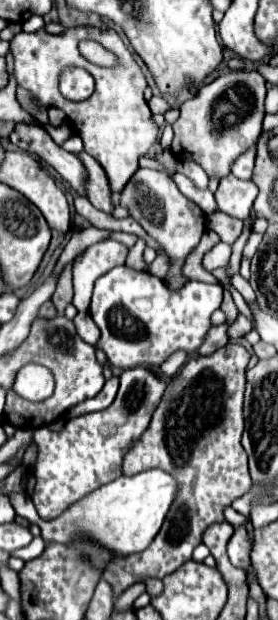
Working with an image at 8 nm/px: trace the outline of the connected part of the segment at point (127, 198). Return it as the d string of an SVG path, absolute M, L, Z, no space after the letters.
M139 168L133 174L131 182L127 182L127 186L123 188L123 194L121 194L121 206L129 208L131 216L143 226L143 230L169 256L169 270L167 270L167 276L163 278L165 286L173 292L183 288L189 282L189 278L183 274L185 260L197 248L197 244L207 228L205 212L195 202L187 200L169 176L165 176L163 172L157 172L157 170L147 170L147 168Z

